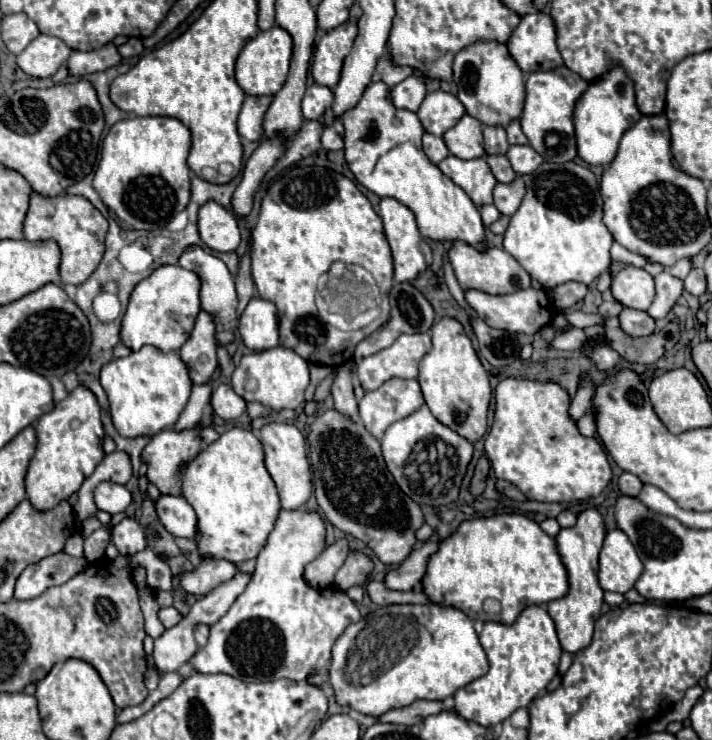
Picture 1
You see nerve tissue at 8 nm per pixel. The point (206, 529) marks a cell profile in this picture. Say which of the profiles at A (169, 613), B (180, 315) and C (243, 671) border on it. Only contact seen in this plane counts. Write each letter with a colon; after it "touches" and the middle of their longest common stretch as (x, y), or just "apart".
A: apart
B: apart
C: touches (268, 534)

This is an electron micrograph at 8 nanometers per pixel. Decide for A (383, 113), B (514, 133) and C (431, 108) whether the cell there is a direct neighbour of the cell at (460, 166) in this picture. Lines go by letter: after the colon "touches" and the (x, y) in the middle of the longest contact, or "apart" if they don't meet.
A: touches (457, 185)
B: apart
C: apart

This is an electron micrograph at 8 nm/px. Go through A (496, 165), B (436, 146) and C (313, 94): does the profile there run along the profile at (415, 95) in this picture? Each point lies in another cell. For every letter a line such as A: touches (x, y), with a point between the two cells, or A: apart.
A: apart
B: apart
C: apart

